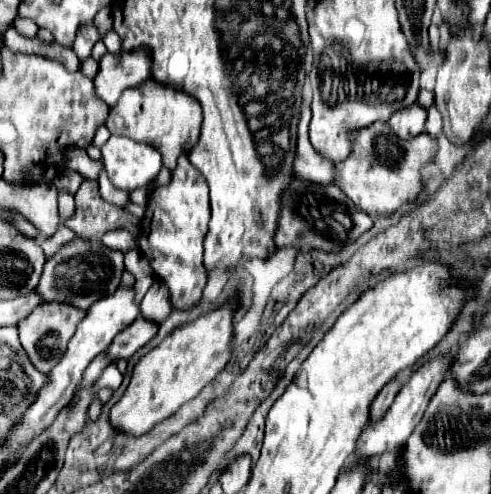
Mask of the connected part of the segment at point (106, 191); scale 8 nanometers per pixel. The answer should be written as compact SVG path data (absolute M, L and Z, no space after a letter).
M104 169L98 173L98 187L100 187L100 195L104 201L108 201L112 205L120 205L120 207L124 207L128 203L128 193L114 189L114 185L110 183Z

